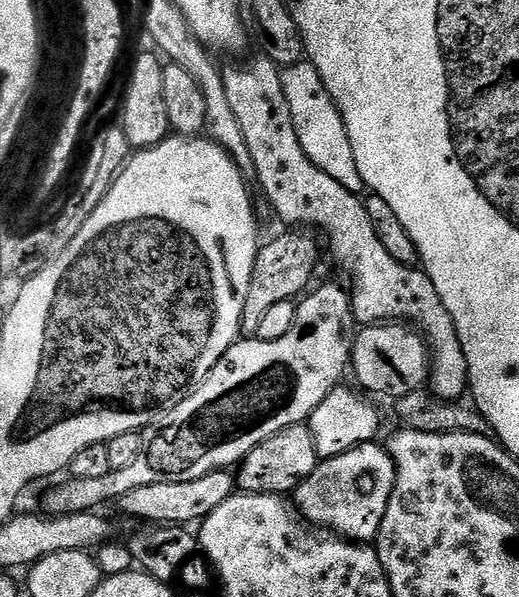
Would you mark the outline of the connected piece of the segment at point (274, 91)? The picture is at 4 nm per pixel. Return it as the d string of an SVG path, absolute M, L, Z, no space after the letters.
M257 56L249 62L244 62L241 66L224 66L222 73L224 75L224 87L226 88L226 101L230 104L231 111L234 112L238 125L242 127L242 136L246 139L246 148L250 148L250 160L254 164L255 181L260 181L260 190L268 197L268 202L272 205L272 210L285 222L288 228L311 228L313 231L322 233L328 237L328 254L332 257L332 262L348 277L347 285L350 287L350 297L352 300L352 315L355 316L357 323L364 326L375 326L377 324L400 324L404 323L415 328L419 333L423 334L430 351L430 390L437 398L444 402L454 402L469 393L468 384L468 361L462 352L462 344L458 340L458 332L454 328L454 320L450 316L450 312L446 312L446 304L442 304L442 296L438 296L438 288L434 288L434 284L430 280L423 268L416 266L407 266L398 260L394 260L394 256L390 256L390 252L386 252L386 248L382 248L382 240L378 240L378 232L374 232L374 224L370 224L370 212L366 212L364 207L365 199L363 197L352 194L342 184L334 180L334 177L328 176L326 172L322 172L322 168L318 168L310 160L310 156L306 156L306 152L302 152L302 144L298 144L298 136L294 132L294 120L290 120L290 107L286 105L286 92L282 92L282 80L280 79L280 70L277 65L268 57Z

